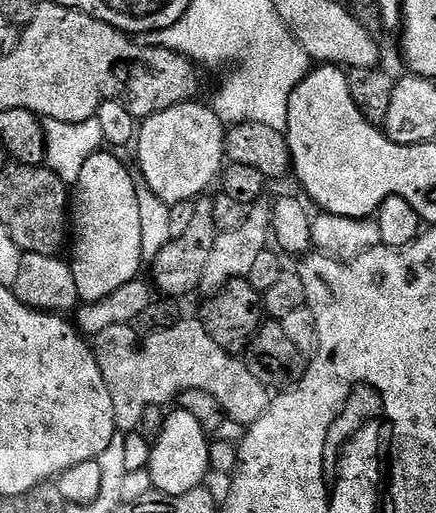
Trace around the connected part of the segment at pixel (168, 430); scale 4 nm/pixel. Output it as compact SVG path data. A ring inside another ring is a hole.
M180 408L163 422L163 431L151 450L151 485L160 495L181 496L190 490L198 490L207 478L207 469L211 466L211 446L209 435L203 430L197 416Z

